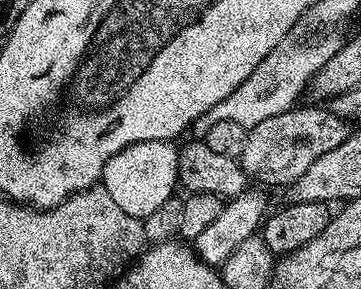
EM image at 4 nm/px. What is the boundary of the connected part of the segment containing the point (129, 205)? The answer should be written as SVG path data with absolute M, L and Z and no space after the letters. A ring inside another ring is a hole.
M155 140L131 144L106 162L100 179L101 185L126 214L144 219L154 214L175 193L179 183L178 156L179 149L171 141Z

